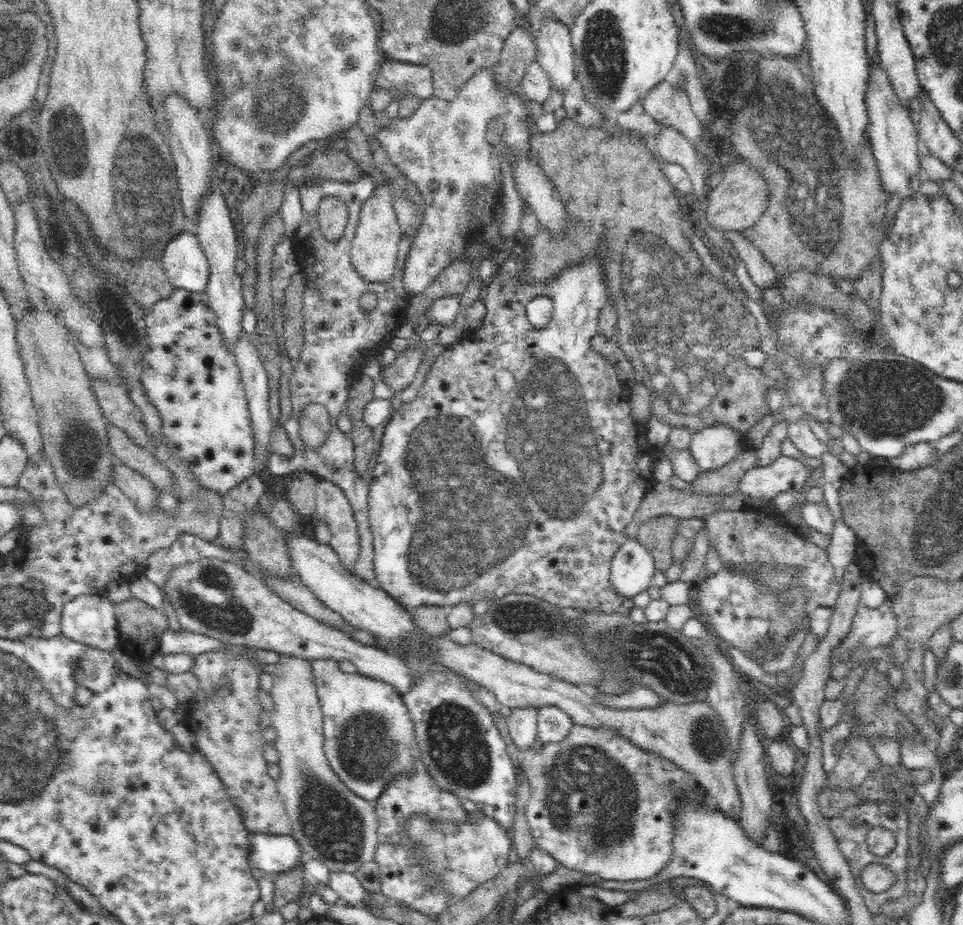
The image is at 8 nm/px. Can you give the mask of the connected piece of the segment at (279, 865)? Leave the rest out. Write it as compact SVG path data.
M267 832L247 834L246 865L258 874L276 874L292 868L305 855L289 835L274 835Z

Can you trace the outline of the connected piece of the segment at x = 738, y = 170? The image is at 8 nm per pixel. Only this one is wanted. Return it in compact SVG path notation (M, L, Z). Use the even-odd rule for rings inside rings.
M741 160L722 168L721 173L720 178L710 182L705 190L706 200L702 206L704 222L719 232L741 232L762 217L767 200L765 182L753 168Z

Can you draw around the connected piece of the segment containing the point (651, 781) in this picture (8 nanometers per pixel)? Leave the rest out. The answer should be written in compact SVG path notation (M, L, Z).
M573 724L568 736L560 742L547 742L539 748L533 744L526 745L525 747L518 747L518 752L520 752L519 768L524 774L524 778L528 780L528 788L532 796L525 806L524 818L526 818L535 847L549 852L557 863L567 866L569 870L576 870L576 872L581 874L585 872L594 874L596 872L596 874L604 876L604 879L608 881L640 881L648 879L654 874L658 874L666 866L671 855L671 818L669 817L669 810L675 805L673 800L671 800L673 797L671 792L676 785L682 785L682 787L698 785L693 776L684 774L675 764L659 757L652 751L646 751L646 749L642 751L638 745L632 744L613 732L606 732L599 728L594 729L580 724Z

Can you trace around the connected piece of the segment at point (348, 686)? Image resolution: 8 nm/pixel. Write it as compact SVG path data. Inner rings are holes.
M331 660L307 661L319 698L322 719L322 744L330 770L350 792L364 800L378 798L387 780L400 771L409 771L412 748L417 746L403 697L393 689L362 674L344 673Z

